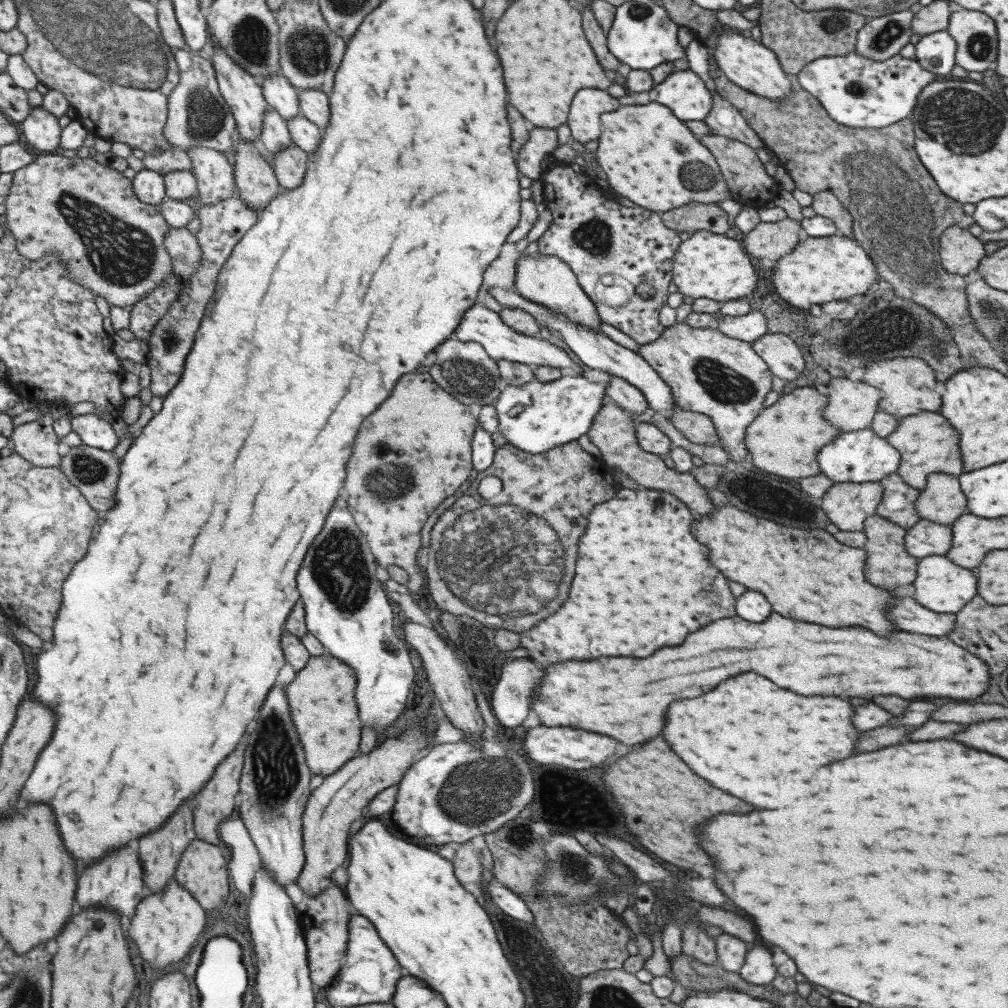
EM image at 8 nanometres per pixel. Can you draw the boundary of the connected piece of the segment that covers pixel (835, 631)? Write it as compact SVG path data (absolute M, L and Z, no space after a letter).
M775 612L769 614L769 618L765 619L765 622L749 622L739 618L737 616L731 618L723 618L723 620L715 620L703 628L699 628L697 632L689 634L679 646L675 648L659 648L655 650L649 658L597 658L597 660L589 660L589 662L559 662L559 664L553 664L549 668L545 668L545 676L543 676L543 682L539 684L539 688L535 690L535 698L531 702L531 710L539 716L541 724L543 726L575 726L575 728L583 728L583 730L591 730L595 734L605 734L605 736L611 736L627 746L633 746L633 744L639 744L639 742L647 742L647 738L655 738L661 728L663 728L663 716L665 716L665 710L667 710L667 704L671 704L673 700L679 700L679 698L695 698L703 692L709 692L717 686L717 682L723 682L725 678L731 678L735 674L741 674L741 672L755 672L759 676L765 676L769 678L773 684L781 686L781 688L787 688L795 694L803 694L803 696L815 696L815 694L823 694L823 696L881 696L881 694L895 694L899 698L913 698L915 696L947 696L947 698L975 698L975 696L981 696L987 686L989 686L989 672L987 672L987 665L979 658L975 658L973 654L967 652L964 648L953 644L951 640L947 638L927 638L927 636L921 636L921 634L907 634L907 632L897 632L897 634L891 634L889 640L885 638L879 638L875 636L873 632L865 630L865 628L859 628L859 626L853 626L853 628L825 628L825 626L817 626L817 624L807 624L807 622L797 622L797 620L791 620L791 618L783 618Z

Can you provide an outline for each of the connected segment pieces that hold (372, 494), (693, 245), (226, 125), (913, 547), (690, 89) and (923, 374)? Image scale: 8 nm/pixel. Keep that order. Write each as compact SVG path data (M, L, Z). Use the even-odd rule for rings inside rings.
M411 372L402 376L391 390L389 398L363 420L363 426L355 436L351 458L347 460L343 494L347 495L346 509L366 538L376 564L381 568L393 565L403 569L408 574L405 586L409 595L418 596L424 589L422 567L415 559L420 548L419 530L423 528L427 516L447 496L451 496L471 472L470 442L477 420L467 405L443 391L428 372Z
M706 230L695 231L689 238L680 241L672 260L671 272L671 282L675 284L678 292L694 299L710 298L720 303L735 299L748 299L757 286L757 275L751 265L751 258L744 251L739 238L728 238L725 234L715 234Z
M185 49L173 50L178 66L179 80L167 99L167 114L163 126L163 138L173 148L185 151L194 146L227 151L231 146L231 133L235 130L232 114L218 91L215 71L210 59Z
M920 519L906 529L904 549L916 559L931 555L944 555L952 545L952 527Z
M675 69L647 92L651 102L671 108L679 120L703 120L712 105L712 95L689 69Z
M898 357L892 360L871 362L861 374L860 381L874 386L880 392L878 410L892 414L896 418L917 414L920 410L939 412L941 400L933 390L935 375L933 370L917 358Z

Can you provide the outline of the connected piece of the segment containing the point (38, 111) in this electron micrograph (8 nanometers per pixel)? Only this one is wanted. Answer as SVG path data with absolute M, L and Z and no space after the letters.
M29 108L29 114L20 122L23 138L33 148L52 152L59 144L61 128L58 118L42 108Z

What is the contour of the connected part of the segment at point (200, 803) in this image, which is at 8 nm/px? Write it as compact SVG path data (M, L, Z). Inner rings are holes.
M244 735L235 750L224 758L211 780L203 785L203 788L193 795L191 800L187 800L187 807L191 808L191 815L193 815L193 827L196 838L211 845L219 845L218 827L222 821L225 821L229 816L235 812L233 797L238 792L240 770L244 761L244 746L247 735Z

